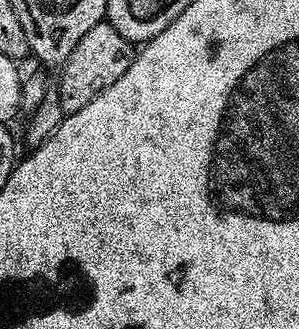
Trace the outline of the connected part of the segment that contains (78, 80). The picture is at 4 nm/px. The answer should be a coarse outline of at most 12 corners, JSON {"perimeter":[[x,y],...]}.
{"perimeter":[[98,21],[61,67],[59,105],[81,111],[129,71],[132,42]]}

